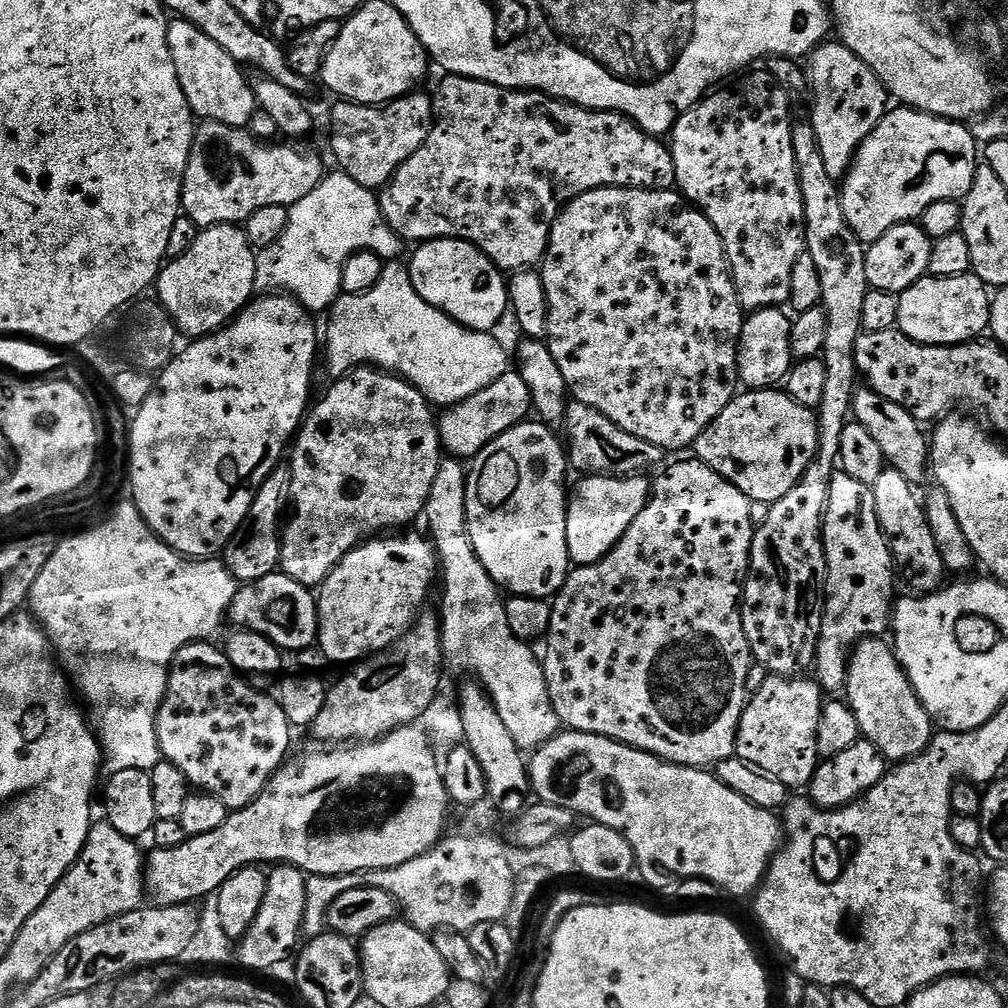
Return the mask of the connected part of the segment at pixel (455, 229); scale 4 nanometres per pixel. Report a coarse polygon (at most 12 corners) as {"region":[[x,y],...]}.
{"region":[[443,77],[378,197],[405,242],[543,261],[598,188],[671,191],[618,112]]}

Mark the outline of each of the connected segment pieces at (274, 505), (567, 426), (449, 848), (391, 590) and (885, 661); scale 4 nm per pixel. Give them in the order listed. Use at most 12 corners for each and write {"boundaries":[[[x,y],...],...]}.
{"boundaries":[[[289,475],[262,482],[223,550],[241,585],[279,569]],[[574,399],[562,425],[580,474],[639,476],[665,449]],[[490,834],[401,866],[308,876],[303,931],[346,890],[386,891],[420,932],[503,921],[516,877]],[[427,535],[358,545],[318,589],[333,665],[385,652],[438,580]],[[860,641],[846,703],[885,761],[913,760],[932,740],[893,645]]]}

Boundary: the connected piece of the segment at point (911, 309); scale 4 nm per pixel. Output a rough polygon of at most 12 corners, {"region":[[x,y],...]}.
{"region":[[972,272],[926,275],[898,296],[896,328],[950,348],[992,323]]}

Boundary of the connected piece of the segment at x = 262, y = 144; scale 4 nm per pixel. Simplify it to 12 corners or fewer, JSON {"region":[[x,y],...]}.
{"region":[[203,121],[180,195],[201,230],[290,209],[316,152]]}

